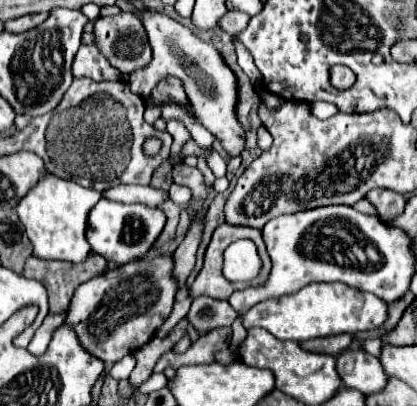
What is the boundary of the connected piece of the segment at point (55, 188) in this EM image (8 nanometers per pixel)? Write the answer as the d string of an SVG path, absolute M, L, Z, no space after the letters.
M46 174L38 180L34 188L20 200L16 206L16 214L26 228L26 234L34 246L34 256L42 260L68 260L68 262L84 262L90 254L90 246L86 242L86 222L90 210L102 198L102 192L92 188L82 188L76 182L56 178Z

